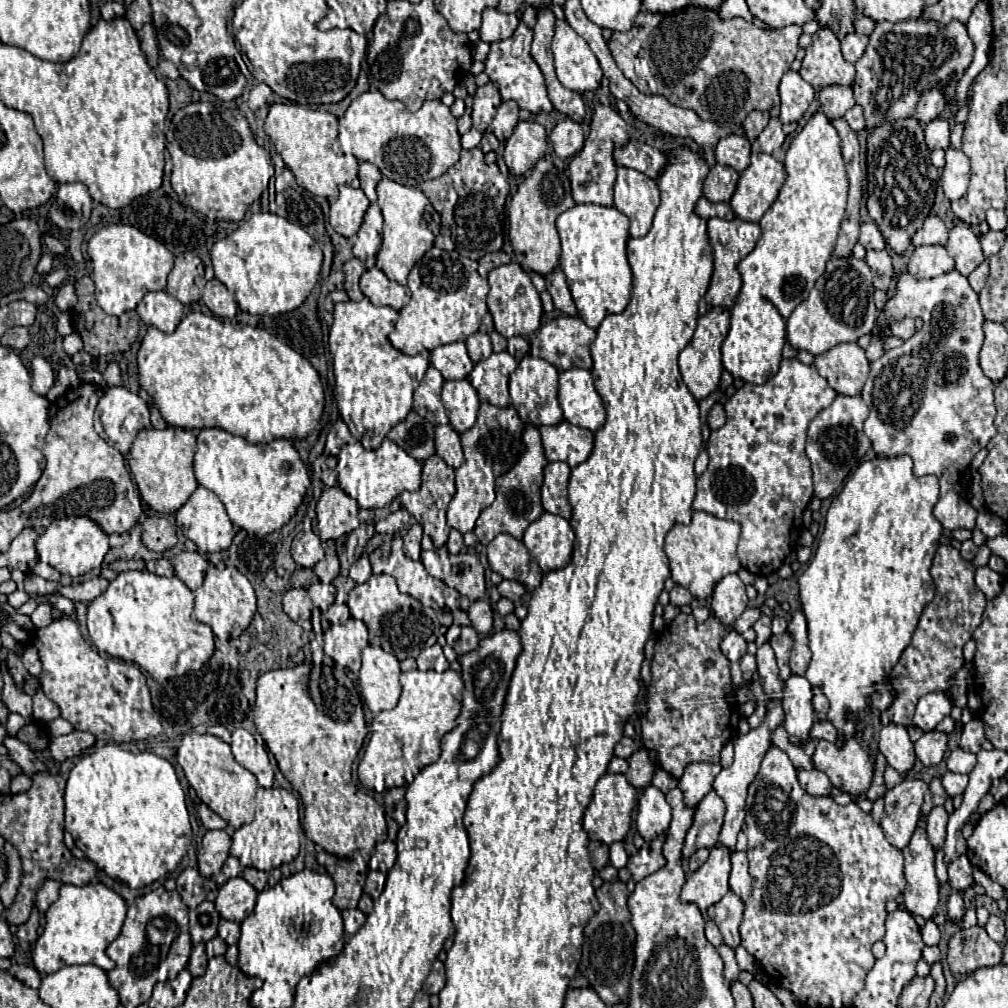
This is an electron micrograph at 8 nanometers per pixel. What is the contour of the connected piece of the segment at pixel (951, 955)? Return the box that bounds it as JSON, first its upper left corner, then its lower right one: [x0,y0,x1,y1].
[946,927,1002,973]

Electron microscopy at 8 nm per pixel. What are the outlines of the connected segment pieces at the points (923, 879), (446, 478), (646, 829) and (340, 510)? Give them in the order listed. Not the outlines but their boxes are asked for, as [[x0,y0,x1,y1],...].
[[902,819,940,919],[400,455,454,547],[636,785,672,841],[316,487,360,541]]

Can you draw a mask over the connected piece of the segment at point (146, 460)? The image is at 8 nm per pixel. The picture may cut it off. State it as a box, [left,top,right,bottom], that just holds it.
[128,427,198,513]

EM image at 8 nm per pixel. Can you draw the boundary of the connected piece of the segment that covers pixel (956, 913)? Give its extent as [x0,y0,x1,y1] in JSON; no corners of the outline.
[948,893,964,923]

